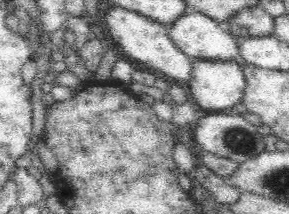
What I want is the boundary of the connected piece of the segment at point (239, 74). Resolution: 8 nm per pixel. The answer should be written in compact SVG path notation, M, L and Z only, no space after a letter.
M204 58L192 62L190 81L185 88L196 105L210 111L222 111L241 103L246 76L240 64L234 60L214 62Z

